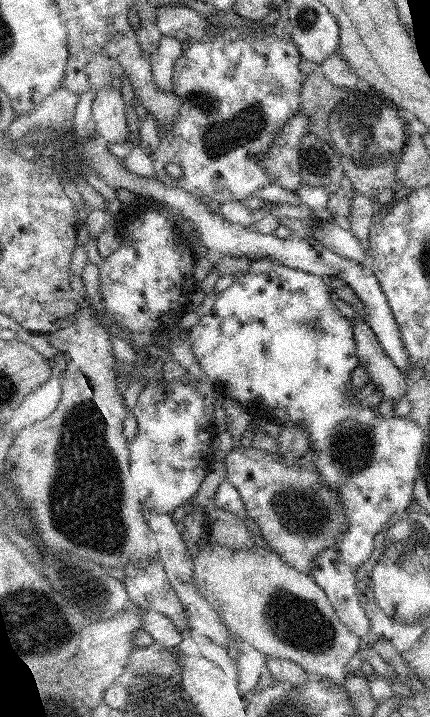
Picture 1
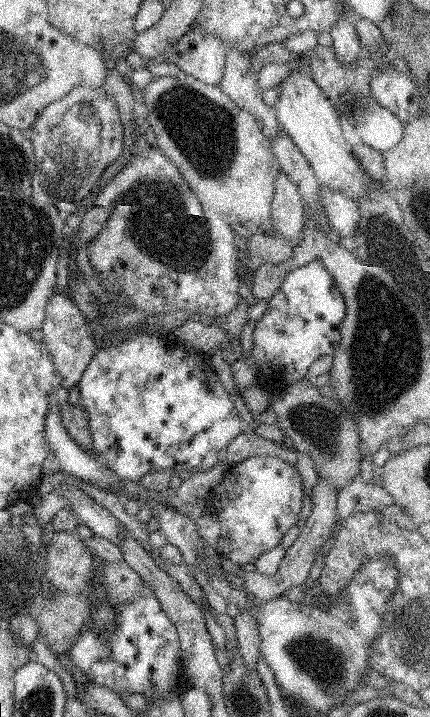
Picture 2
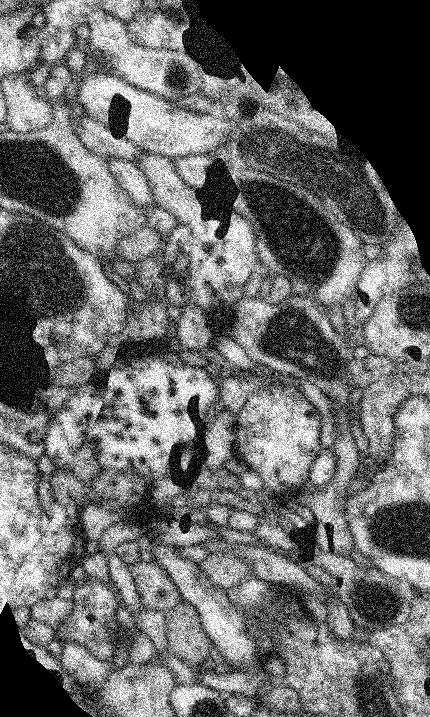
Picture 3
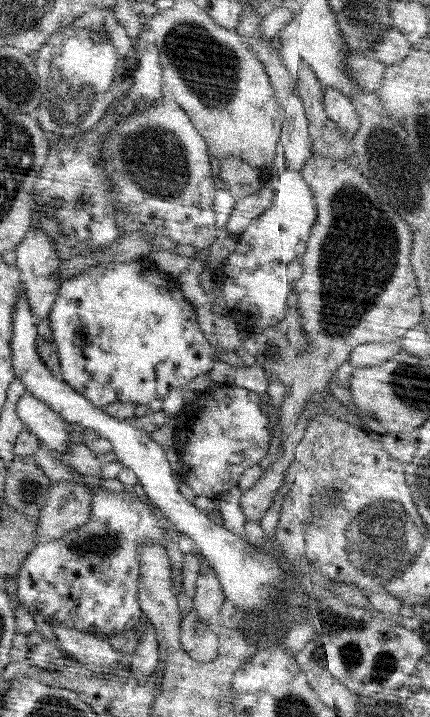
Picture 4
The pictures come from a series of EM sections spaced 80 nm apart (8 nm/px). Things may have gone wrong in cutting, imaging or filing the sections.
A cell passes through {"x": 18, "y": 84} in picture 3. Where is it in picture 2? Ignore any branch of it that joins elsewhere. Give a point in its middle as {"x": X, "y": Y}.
{"x": 238, "y": 83}

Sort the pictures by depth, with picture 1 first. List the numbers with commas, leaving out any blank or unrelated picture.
1, 4, 2, 3

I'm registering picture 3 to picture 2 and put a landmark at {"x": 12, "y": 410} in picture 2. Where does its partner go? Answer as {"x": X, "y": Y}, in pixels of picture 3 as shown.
{"x": 6, "y": 521}

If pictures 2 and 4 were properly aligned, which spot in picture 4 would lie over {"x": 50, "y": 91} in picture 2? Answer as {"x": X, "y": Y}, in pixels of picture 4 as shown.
{"x": 60, "y": 18}

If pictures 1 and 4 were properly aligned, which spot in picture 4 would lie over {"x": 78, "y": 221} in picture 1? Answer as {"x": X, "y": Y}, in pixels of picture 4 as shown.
{"x": 273, "y": 513}

